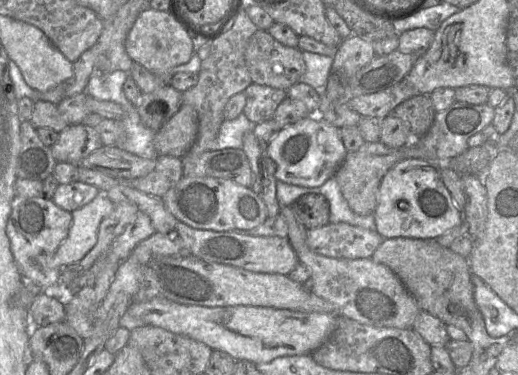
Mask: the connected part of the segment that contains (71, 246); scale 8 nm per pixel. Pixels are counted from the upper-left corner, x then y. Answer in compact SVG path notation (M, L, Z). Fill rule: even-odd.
M100 191L90 203L73 211L68 236L54 256L55 267L63 270L82 260L96 245L99 226L113 209L107 192Z

